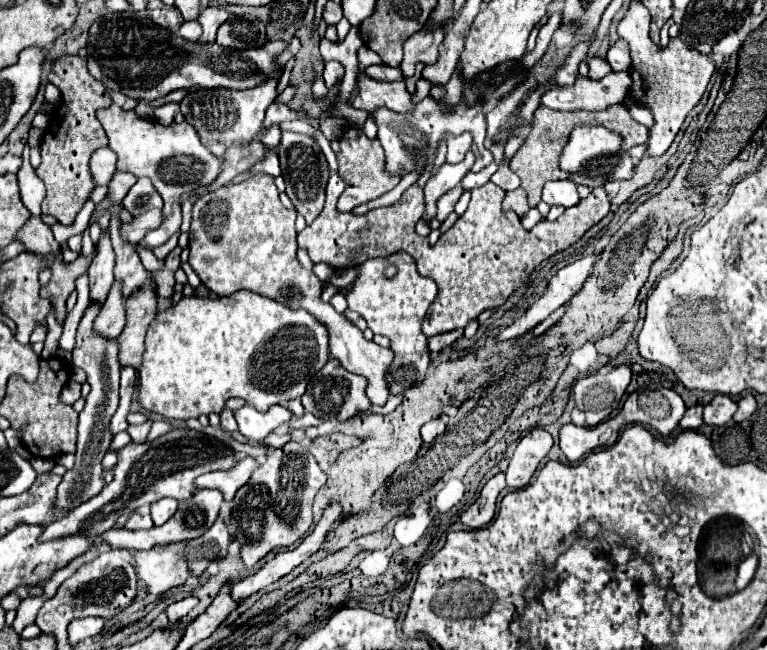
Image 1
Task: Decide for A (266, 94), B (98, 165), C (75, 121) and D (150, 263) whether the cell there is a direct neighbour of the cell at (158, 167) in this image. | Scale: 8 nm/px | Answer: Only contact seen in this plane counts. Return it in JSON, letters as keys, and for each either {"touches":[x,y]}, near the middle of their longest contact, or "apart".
{"A":{"touches":[195,130]},"B":{"touches":[116,154]},"C":{"touches":[101,124]},"D":{"touches":[146,246]}}

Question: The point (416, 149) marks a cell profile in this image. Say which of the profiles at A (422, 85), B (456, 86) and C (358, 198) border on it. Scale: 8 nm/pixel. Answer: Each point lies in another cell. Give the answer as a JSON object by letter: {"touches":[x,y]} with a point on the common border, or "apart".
{"A":{"touches":[421,100]},"B":{"touches":[450,108]},"C":{"touches":[385,158]}}

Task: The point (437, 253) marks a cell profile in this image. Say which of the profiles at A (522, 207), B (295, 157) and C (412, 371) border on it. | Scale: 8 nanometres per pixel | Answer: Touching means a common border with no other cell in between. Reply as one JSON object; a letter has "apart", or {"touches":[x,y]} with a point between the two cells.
{"A":{"touches":[508,211]},"B":{"touches":[324,200]},"C":{"touches":[420,274]}}

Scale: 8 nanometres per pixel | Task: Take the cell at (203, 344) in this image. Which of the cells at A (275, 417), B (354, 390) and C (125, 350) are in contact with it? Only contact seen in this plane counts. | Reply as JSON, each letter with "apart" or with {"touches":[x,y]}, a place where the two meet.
{"A":{"touches":[266,409]},"B":{"touches":[313,376]},"C":{"touches":[144,340]}}

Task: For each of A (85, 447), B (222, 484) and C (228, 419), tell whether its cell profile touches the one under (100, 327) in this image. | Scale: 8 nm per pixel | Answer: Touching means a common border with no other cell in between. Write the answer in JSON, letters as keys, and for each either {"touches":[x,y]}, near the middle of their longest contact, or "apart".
{"A":{"touches":[97,334]},"B":"apart","C":"apart"}

